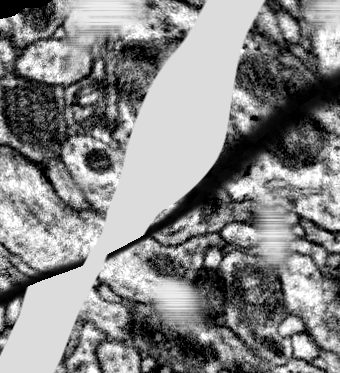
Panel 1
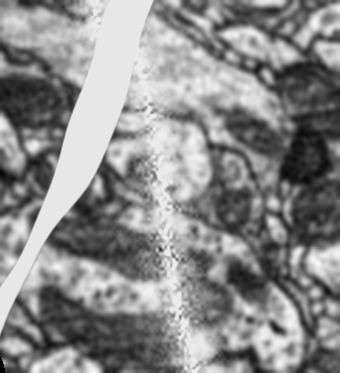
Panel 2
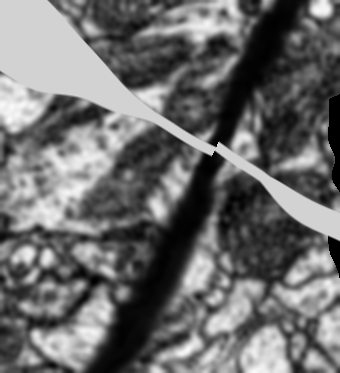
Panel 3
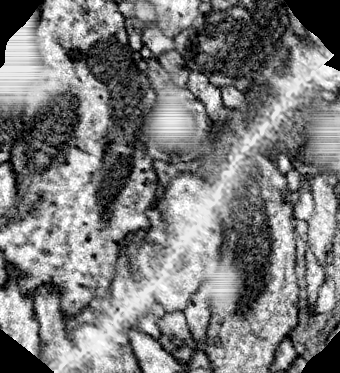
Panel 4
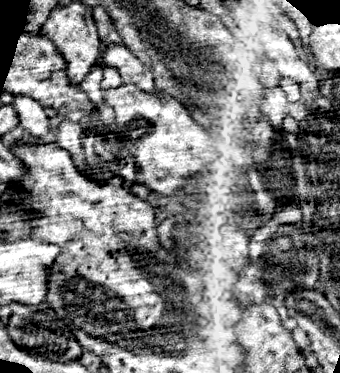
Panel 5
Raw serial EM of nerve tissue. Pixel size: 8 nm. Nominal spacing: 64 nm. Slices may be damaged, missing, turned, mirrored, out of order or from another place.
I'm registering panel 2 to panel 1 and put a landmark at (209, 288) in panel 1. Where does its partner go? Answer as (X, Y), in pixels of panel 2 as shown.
(304, 173)

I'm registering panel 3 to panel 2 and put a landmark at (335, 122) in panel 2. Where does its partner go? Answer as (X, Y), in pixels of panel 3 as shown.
(294, 182)

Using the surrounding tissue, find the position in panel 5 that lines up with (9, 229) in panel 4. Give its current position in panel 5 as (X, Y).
(0, 241)

